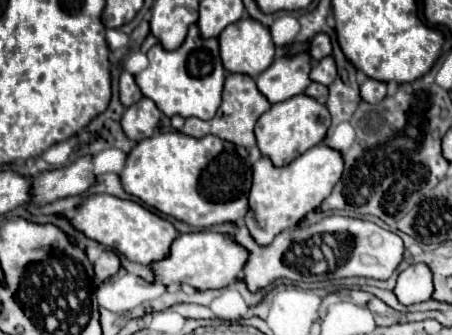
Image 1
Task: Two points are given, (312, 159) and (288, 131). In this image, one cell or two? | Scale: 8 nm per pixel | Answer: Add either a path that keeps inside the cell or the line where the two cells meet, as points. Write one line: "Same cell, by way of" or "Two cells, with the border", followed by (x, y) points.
Two cells, with the border (259, 156), (270, 158), (275, 166), (287, 166), (297, 156), (323, 142)

